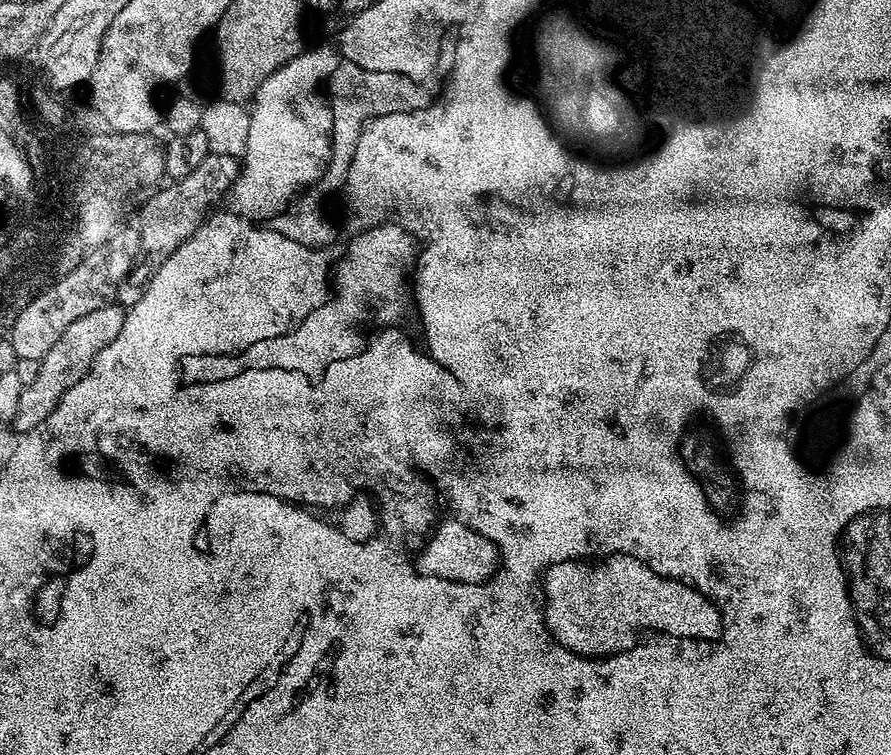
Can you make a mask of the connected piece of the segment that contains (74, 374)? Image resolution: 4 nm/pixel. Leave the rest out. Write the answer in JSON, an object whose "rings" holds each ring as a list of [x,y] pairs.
{"rings":[[[113,302],[85,314],[83,318],[78,318],[70,326],[66,326],[62,338],[58,338],[58,342],[54,342],[54,346],[50,346],[48,353],[39,360],[34,380],[24,386],[22,398],[18,398],[18,410],[10,421],[11,427],[17,428],[17,433],[29,432],[34,430],[34,426],[46,422],[46,418],[58,406],[62,394],[66,394],[66,390],[70,390],[74,382],[81,380],[90,370],[94,358],[98,358],[100,351],[110,346],[114,338],[118,338],[124,314],[125,309]]]}

